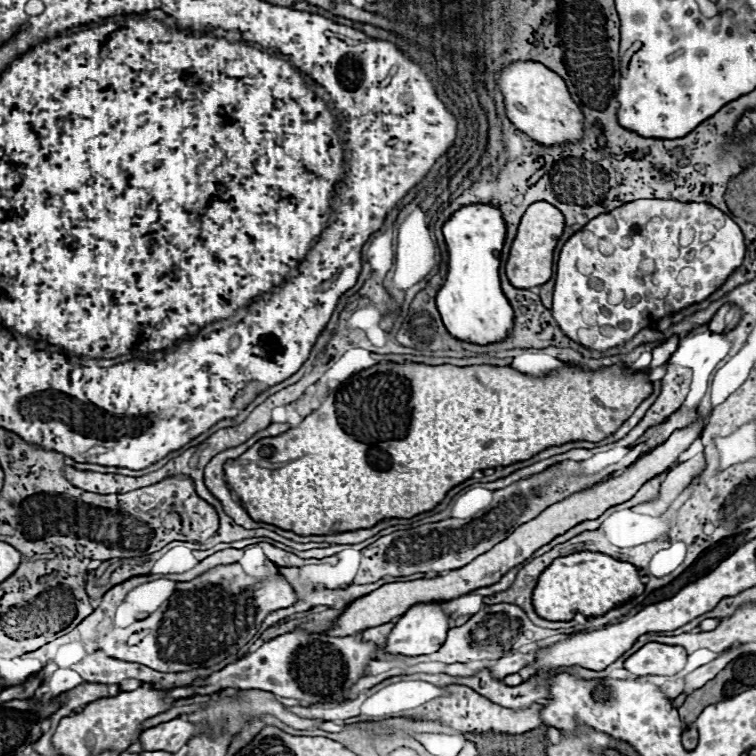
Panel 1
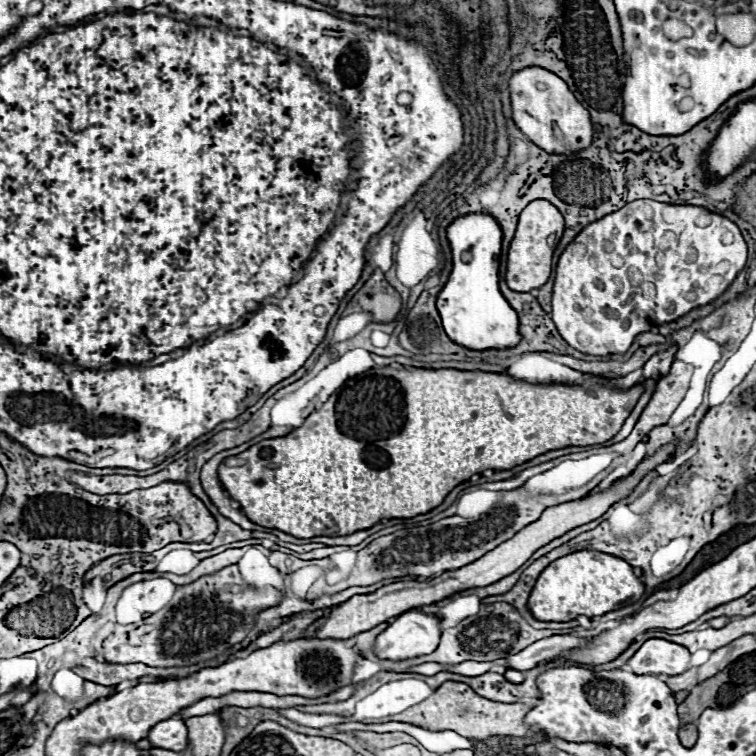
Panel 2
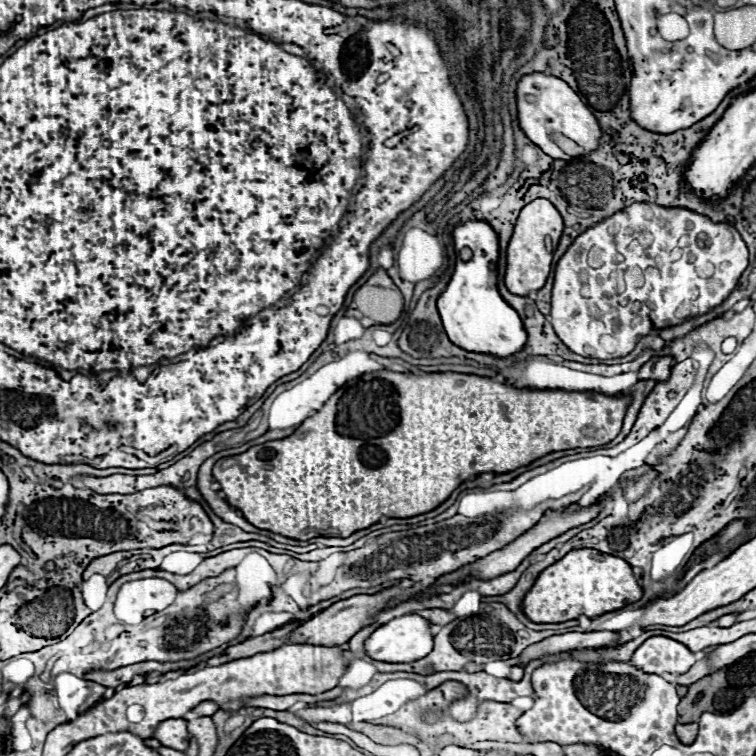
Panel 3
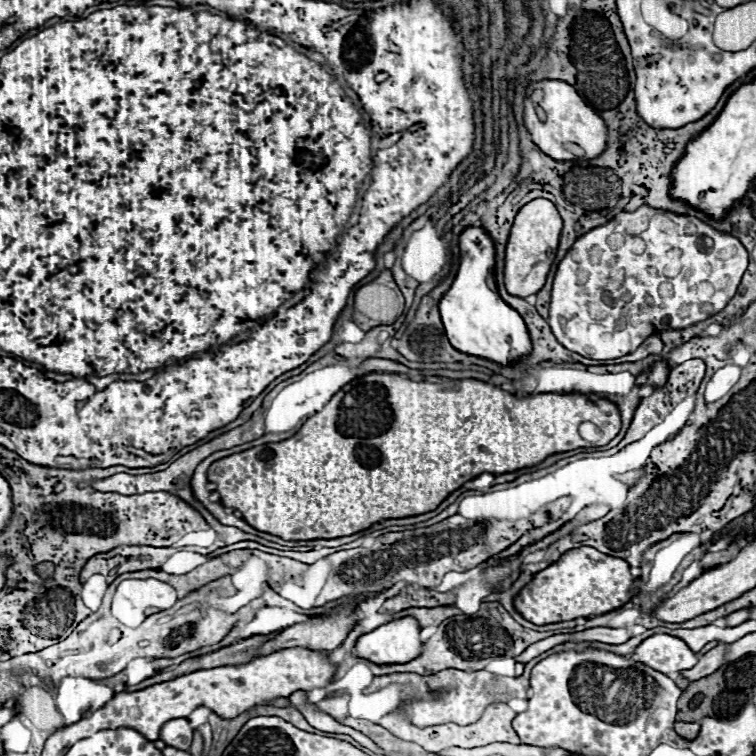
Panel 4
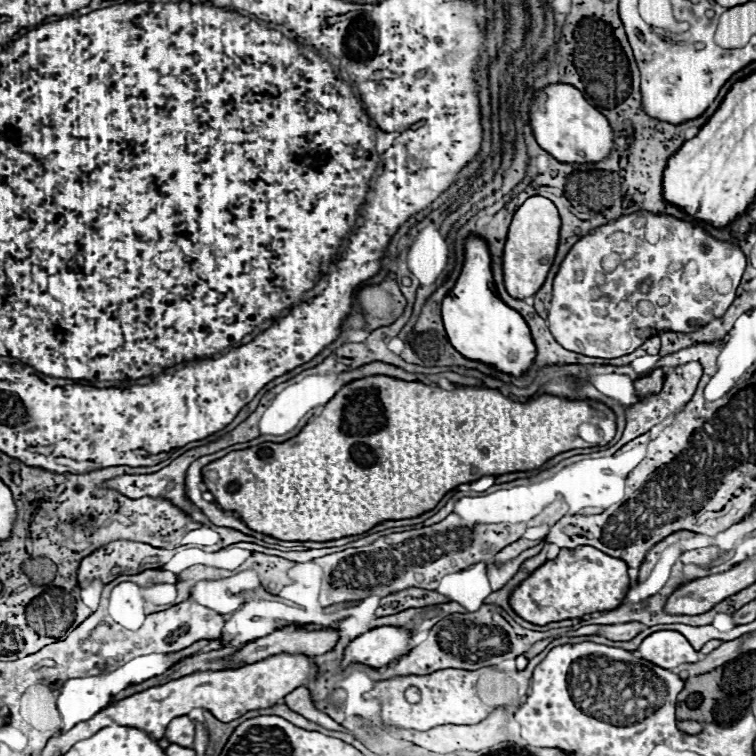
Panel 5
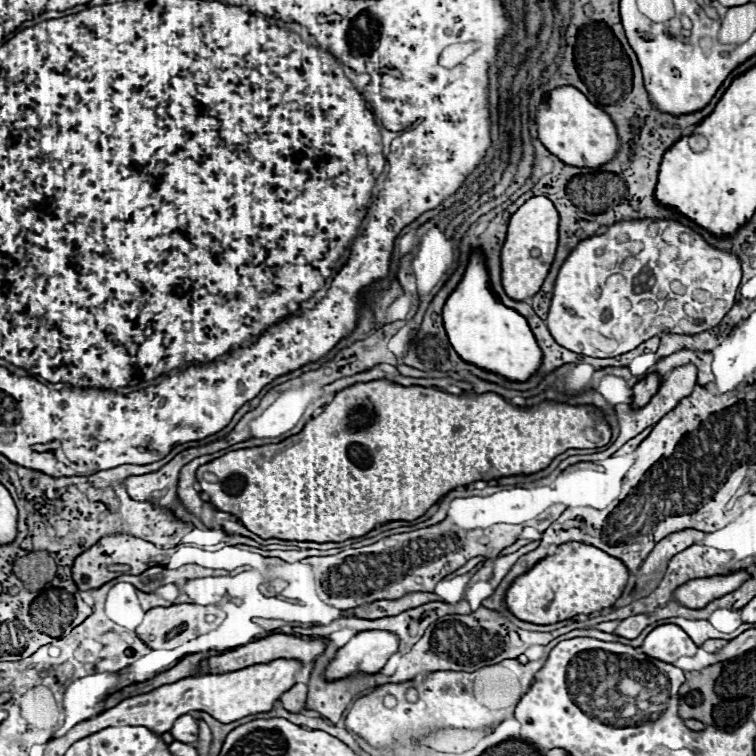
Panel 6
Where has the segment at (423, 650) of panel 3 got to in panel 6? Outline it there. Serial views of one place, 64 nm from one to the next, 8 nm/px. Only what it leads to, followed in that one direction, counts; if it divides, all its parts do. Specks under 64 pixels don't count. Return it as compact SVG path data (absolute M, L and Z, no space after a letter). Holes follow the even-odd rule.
M364 630L358 632L346 646L342 646L336 658L328 664L324 678L338 680L354 672L376 674L384 668L388 658L398 652L400 640L388 630Z

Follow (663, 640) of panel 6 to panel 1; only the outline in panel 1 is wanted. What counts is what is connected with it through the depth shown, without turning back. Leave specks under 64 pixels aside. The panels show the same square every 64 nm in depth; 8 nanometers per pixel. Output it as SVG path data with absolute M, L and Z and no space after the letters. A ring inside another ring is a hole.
M650 642L642 646L636 654L632 654L624 668L636 676L674 676L686 664L686 650L680 646L666 646L658 642Z

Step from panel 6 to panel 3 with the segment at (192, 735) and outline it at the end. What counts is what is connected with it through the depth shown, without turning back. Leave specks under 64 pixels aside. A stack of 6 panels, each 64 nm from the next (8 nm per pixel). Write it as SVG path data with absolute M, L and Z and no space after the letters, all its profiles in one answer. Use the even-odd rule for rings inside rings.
M176 718L164 720L154 730L154 738L166 748L174 748L178 752L184 752L188 748L188 740L190 740L190 734L186 730L186 720L180 720L180 718L178 720Z

